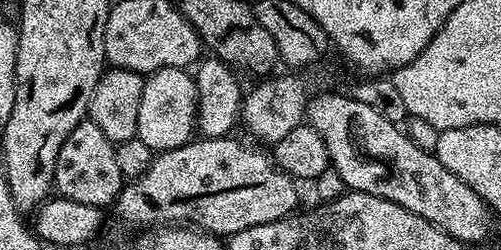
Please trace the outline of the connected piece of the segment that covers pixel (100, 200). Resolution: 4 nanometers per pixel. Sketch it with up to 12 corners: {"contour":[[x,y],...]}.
{"contour":[[89,120],[69,132],[54,189],[107,208],[125,185],[116,143]]}

